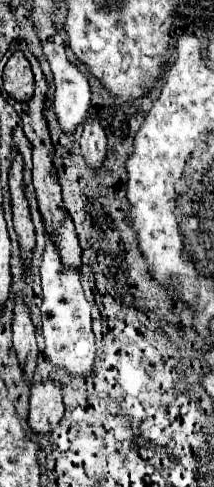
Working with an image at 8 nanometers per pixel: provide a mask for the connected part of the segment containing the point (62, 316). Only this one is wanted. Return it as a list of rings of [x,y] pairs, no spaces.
[[[46,235],[46,251],[40,267],[42,275],[42,305],[40,305],[40,317],[42,317],[42,335],[44,335],[44,355],[48,361],[64,369],[72,375],[90,375],[94,365],[94,335],[92,335],[92,321],[90,321],[90,303],[84,297],[80,273],[74,269],[62,271],[64,265],[60,261],[58,249],[52,243],[52,239]]]

